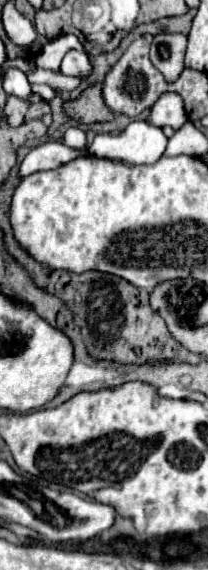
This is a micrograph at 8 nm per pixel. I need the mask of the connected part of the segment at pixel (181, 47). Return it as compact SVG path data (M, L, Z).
M160 33L154 37L150 59L166 81L174 81L182 73L186 43L188 37L182 33Z

